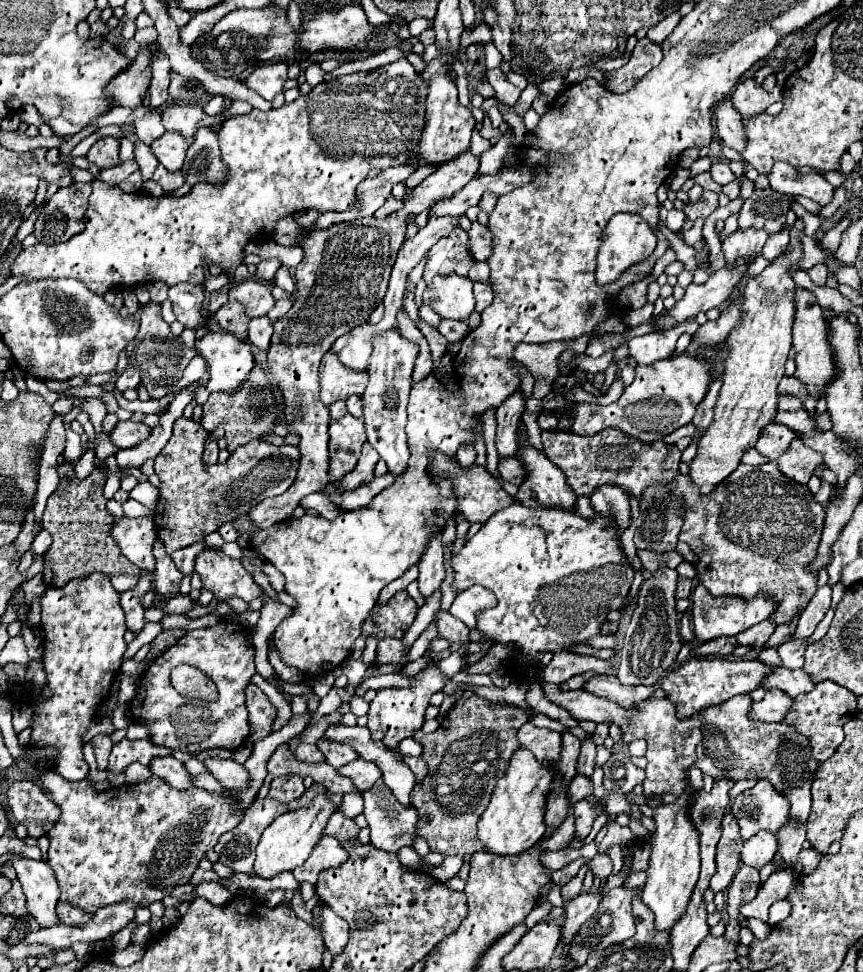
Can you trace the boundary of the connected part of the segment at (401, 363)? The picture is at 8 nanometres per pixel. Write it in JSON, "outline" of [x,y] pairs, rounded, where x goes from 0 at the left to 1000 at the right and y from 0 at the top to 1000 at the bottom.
{"outline":[[[459,340],[445,342],[433,352],[433,362],[429,368],[429,393],[424,403],[419,405],[422,412],[422,434],[429,459],[440,467],[440,471],[450,477],[450,486],[461,490],[473,479],[473,457],[470,457],[470,416],[475,403],[475,387],[480,379],[480,368],[484,364],[484,356],[468,350]]]}

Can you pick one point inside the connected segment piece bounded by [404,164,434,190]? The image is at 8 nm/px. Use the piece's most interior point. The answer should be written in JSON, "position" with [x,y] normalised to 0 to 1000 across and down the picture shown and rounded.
{"position":[490,175]}

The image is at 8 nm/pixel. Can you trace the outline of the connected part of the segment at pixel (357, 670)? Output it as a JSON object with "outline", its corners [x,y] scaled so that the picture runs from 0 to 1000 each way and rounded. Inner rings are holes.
{"outline":[[[404,678],[397,684],[397,693],[403,698],[404,704],[410,704],[411,708],[416,707],[416,703],[419,702],[419,698],[423,694],[423,690],[429,683],[422,683],[418,678]]]}

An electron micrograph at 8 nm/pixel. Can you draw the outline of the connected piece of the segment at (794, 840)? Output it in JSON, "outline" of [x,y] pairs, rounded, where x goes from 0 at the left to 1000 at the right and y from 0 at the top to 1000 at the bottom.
{"outline":[[[915,840],[915,846],[902,856],[902,870],[906,885],[911,887],[911,895],[918,895],[922,891],[932,864],[934,864],[934,852],[925,850]]]}

